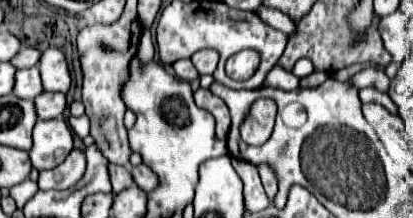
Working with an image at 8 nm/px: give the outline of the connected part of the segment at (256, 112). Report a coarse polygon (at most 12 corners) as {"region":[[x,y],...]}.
{"region":[[258,99],[240,127],[241,139],[261,146],[272,134],[276,103]]}

